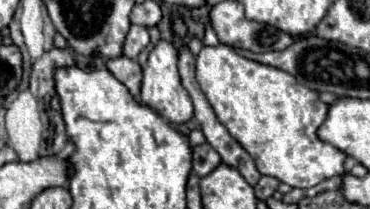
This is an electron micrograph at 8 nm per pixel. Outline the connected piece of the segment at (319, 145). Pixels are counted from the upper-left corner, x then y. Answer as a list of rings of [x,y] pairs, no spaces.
[[[202,46],[196,56],[196,82],[216,118],[254,158],[260,174],[274,176],[292,188],[310,188],[346,172],[346,154],[316,136],[318,126],[326,118],[328,104],[310,88],[294,82],[284,70],[248,60],[232,46]]]

